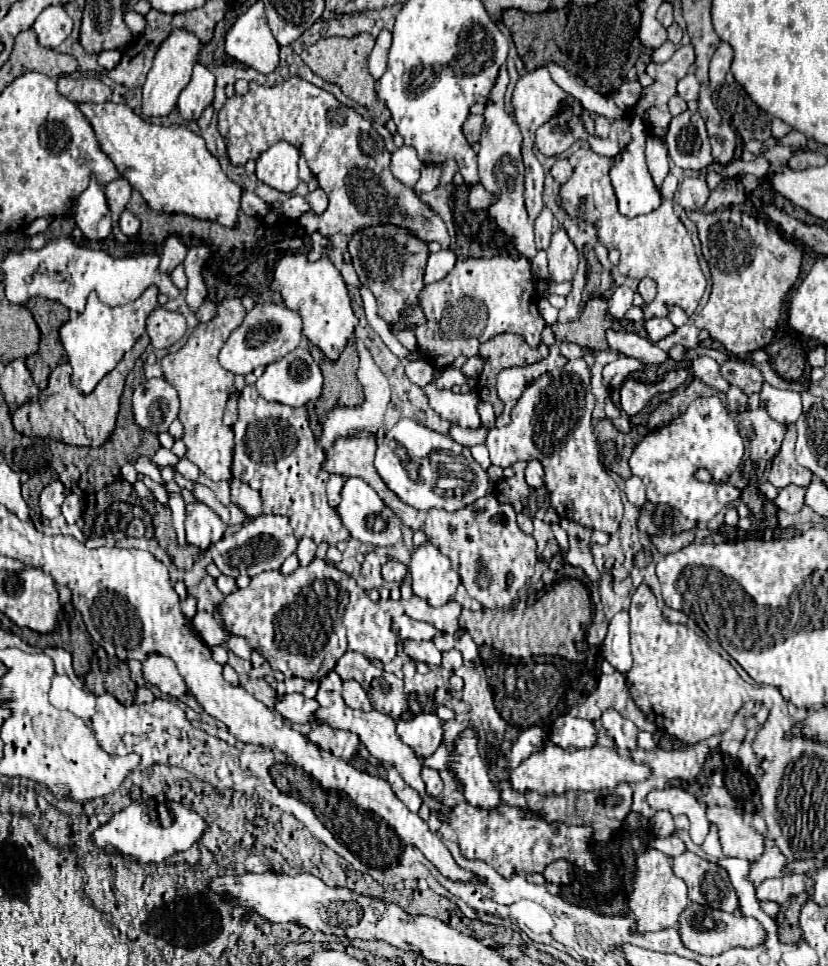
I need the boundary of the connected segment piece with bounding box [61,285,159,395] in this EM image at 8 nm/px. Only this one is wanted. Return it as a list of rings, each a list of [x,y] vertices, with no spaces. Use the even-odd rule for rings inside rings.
[[[151,285],[149,289],[145,289],[145,293],[137,301],[131,301],[121,307],[109,307],[109,305],[101,303],[95,293],[91,293],[87,299],[85,311],[81,315],[69,319],[61,327],[61,343],[67,351],[69,365],[73,367],[71,383],[83,395],[89,395],[97,387],[97,383],[117,367],[117,363],[123,359],[123,355],[145,333],[145,321],[147,321],[149,313],[157,309],[157,295],[159,295],[157,287]]]

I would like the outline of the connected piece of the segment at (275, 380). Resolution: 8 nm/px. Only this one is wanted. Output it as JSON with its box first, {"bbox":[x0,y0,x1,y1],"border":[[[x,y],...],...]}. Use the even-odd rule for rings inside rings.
{"bbox":[255,345,323,407],"border":[[[299,345],[297,349],[293,349],[279,361],[267,365],[263,375],[255,383],[255,389],[263,399],[277,401],[277,403],[283,403],[289,407],[301,407],[301,405],[307,405],[309,401],[315,401],[321,395],[321,387],[323,387],[321,369],[313,361],[313,357],[305,345]]]}

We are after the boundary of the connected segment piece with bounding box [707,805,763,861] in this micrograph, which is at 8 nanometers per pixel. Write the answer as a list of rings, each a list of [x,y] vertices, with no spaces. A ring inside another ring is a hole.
[[[709,805],[707,819],[719,827],[719,839],[725,857],[757,861],[763,855],[763,837],[743,821],[735,809]]]

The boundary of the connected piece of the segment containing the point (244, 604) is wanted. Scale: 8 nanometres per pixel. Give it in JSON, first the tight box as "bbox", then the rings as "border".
{"bbox":[219,559,399,681],"border":[[[313,559],[307,567],[295,569],[289,577],[283,577],[279,571],[265,571],[253,577],[249,587],[229,593],[219,611],[227,631],[245,637],[247,643],[285,677],[321,681],[321,677],[325,677],[335,667],[337,659],[349,650],[361,651],[369,661],[379,659],[381,663],[389,663],[395,657],[397,635],[393,631],[391,619],[399,613],[399,603],[391,599],[371,601],[367,593],[347,573],[337,571],[337,567],[329,565],[323,559]]]}

